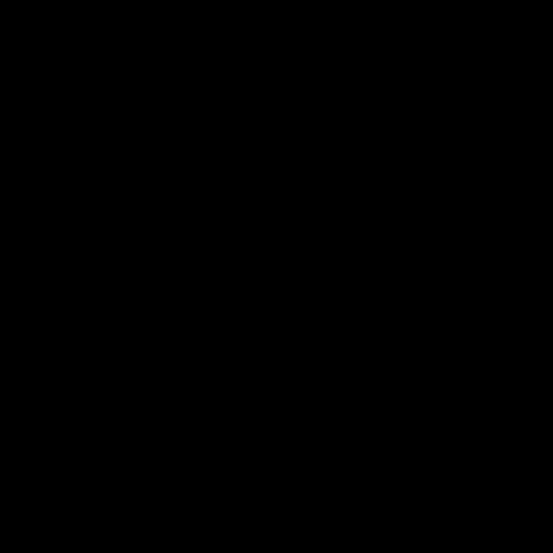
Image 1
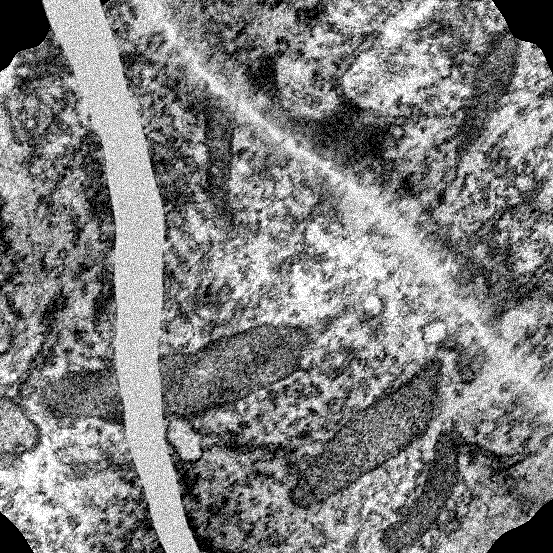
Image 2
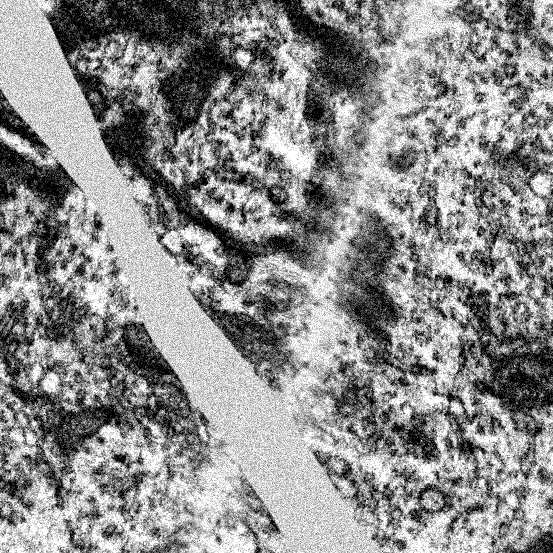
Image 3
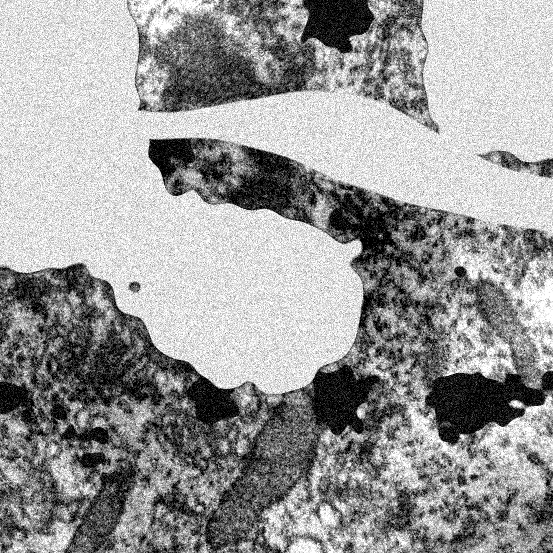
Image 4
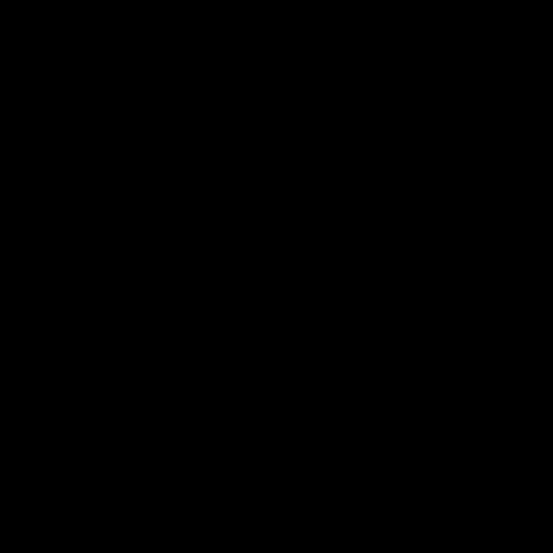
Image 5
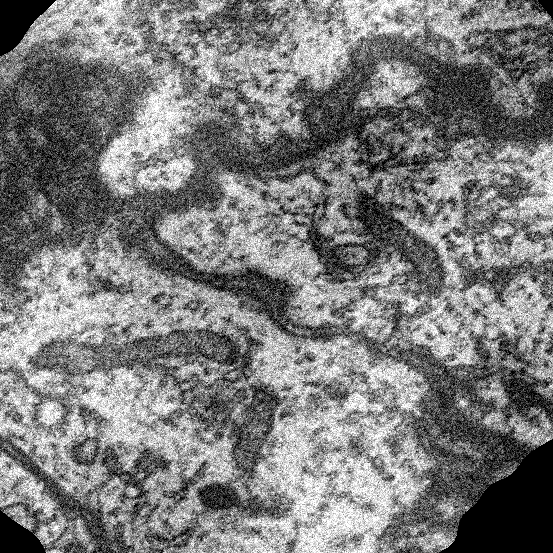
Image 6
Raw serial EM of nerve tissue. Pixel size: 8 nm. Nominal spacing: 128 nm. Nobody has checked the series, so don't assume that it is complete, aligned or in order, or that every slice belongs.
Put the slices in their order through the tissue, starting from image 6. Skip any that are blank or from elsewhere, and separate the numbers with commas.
6, 3, 4, 2

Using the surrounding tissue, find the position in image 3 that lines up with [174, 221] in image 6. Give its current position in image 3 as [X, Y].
[400, 317]

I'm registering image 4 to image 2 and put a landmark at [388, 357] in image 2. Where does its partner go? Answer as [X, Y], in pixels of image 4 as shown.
[380, 300]

